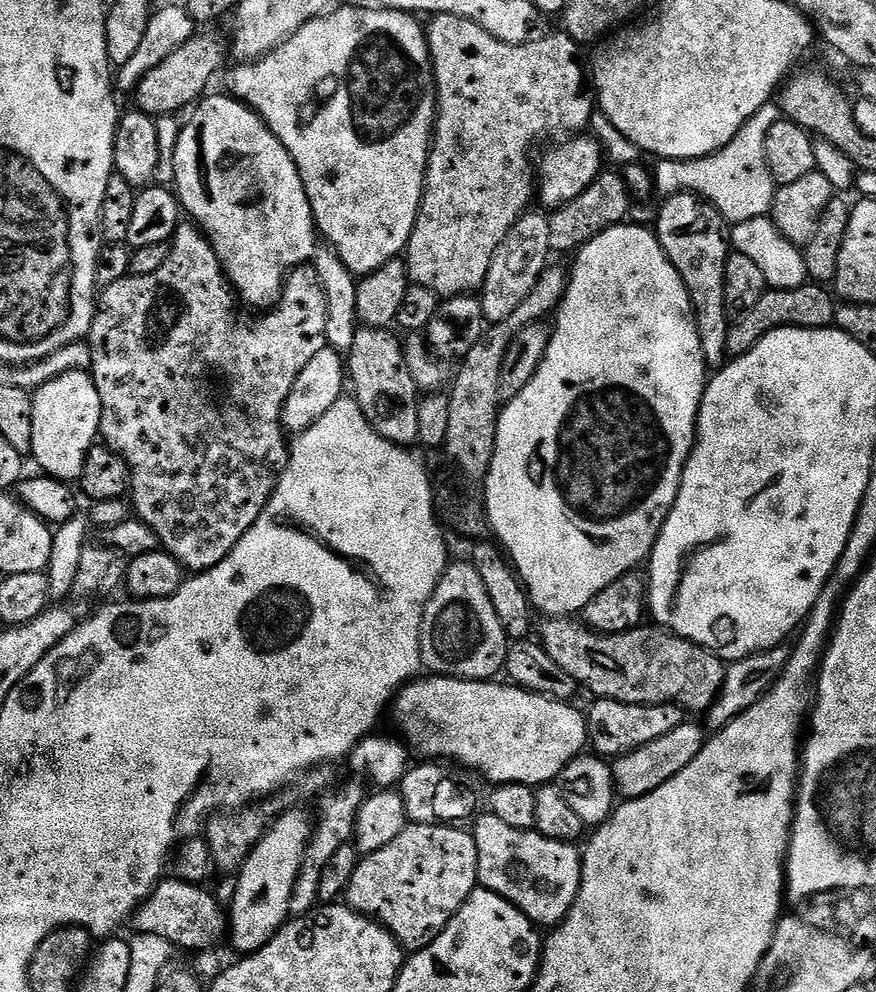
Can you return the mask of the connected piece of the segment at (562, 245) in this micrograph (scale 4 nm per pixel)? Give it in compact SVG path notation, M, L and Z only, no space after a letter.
M601 171L599 178L590 182L590 186L586 186L586 190L582 190L582 194L578 194L578 198L566 202L548 216L550 246L553 253L575 253L594 238L598 238L598 234L623 224L629 219L628 211L634 206L634 199L628 192L623 175L619 171L608 171Z

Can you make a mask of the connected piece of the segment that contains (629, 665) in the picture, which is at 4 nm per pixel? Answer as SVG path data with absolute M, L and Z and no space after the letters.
M544 618L538 624L538 640L545 653L576 680L581 689L589 688L593 697L623 704L679 704L685 713L707 713L718 698L724 681L725 661L710 650L659 626L643 625L631 632L594 632L576 618Z

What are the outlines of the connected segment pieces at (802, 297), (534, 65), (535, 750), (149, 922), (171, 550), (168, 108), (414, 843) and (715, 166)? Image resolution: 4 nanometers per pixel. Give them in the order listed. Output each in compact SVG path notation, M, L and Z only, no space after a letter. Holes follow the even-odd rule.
M807 282L796 289L773 288L765 292L762 298L758 298L758 306L729 323L726 338L729 357L744 356L766 333L773 332L775 328L833 327L835 320L832 319L836 316L835 303L837 304L837 301L833 293L815 282Z
M437 15L431 25L427 25L428 49L432 55L432 73L436 75L436 127L432 129L432 146L428 154L428 169L424 175L424 197L418 210L418 218L414 222L414 230L408 239L406 249L406 263L408 279L418 286L426 286L426 290L434 290L441 298L450 296L466 296L479 293L480 287L486 282L486 274L490 274L490 262L494 262L494 254L498 246L502 246L502 238L510 234L510 230L520 217L524 215L528 204L534 200L534 193L538 188L538 168L532 164L532 147L543 136L552 136L555 132L564 134L580 134L592 120L594 112L594 92L590 87L590 72L580 61L581 45L577 44L567 32L557 30L541 40L529 39L526 44L507 44L491 36L482 26L473 20L464 20L460 16Z
M435 674L425 675L423 678L413 679L404 685L399 692L396 693L391 705L390 716L392 712L392 720L396 723L396 728L401 732L403 743L407 745L413 753L421 752L421 757L427 758L432 762L455 762L459 767L467 768L476 773L477 776L485 781L489 780L489 785L498 784L530 784L539 786L541 784L553 783L559 777L559 774L566 765L568 765L576 756L581 755L585 751L588 744L588 721L585 713L580 712L576 708L571 708L571 703L552 699L548 696L540 696L538 693L528 692L524 688L513 686L511 683L496 684L500 682L489 682L487 680L456 680L453 676L437 676Z
M175 878L161 879L156 889L140 903L140 907L132 913L130 924L136 927L137 933L154 934L172 944L173 949L185 948L188 952L200 952L203 948L212 948L220 939L226 936L226 912L220 909L220 904L208 893L207 887L190 882L182 882Z
M182 222L176 227L176 232L170 241L172 249L170 258L154 274L145 276L128 275L122 282L114 282L114 286L103 289L98 296L98 311L92 329L86 343L92 351L92 367L96 382L96 389L102 398L102 418L100 419L100 436L109 450L123 456L128 463L128 472L132 475L130 485L130 501L136 507L135 515L154 534L158 534L160 548L174 557L189 573L205 572L214 566L223 564L227 556L231 556L234 546L240 545L240 539L258 522L262 510L270 502L274 494L280 475L284 473L284 467L288 464L290 444L286 437L284 427L284 403L290 398L290 390L294 390L294 382L298 382L298 374L318 354L318 350L328 347L326 338L326 290L322 290L322 282L318 278L318 270L315 263L300 264L288 273L288 279L284 282L284 291L279 300L263 313L264 320L257 324L251 324L248 320L240 317L236 309L238 297L227 276L224 275L224 267L218 262L218 258L212 249L212 243L207 236L196 227L195 223ZM212 380L224 380L224 388L228 393L224 401L219 404L212 397Z
M212 30L201 31L190 38L186 46L180 46L174 54L170 54L166 62L154 66L154 70L150 70L142 82L138 82L134 93L135 107L153 118L175 117L183 108L191 109L209 91L208 83L219 74L220 67L224 64L224 52L226 56L225 41L223 44Z
M409 823L394 842L361 859L358 870L354 870L354 878L350 878L346 893L348 907L381 924L409 953L421 952L434 942L434 938L438 938L438 934L442 934L442 930L446 930L454 914L458 914L466 898L470 898L478 886L478 846L475 835L464 830L463 827L446 824Z
M769 102L758 110L734 134L734 138L722 150L704 160L660 160L654 168L655 191L667 198L679 192L690 192L701 200L715 206L729 225L740 224L754 219L756 216L767 217L772 211L772 203L776 197L776 179L770 174L770 166L766 166L766 133L774 122L782 119L782 113L775 103Z

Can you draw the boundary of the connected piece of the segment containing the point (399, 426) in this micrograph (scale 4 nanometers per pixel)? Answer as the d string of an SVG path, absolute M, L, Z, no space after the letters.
M357 327L354 346L350 346L350 350L346 353L346 376L350 381L351 395L358 402L366 422L370 422L375 432L391 444L412 446L418 441L418 406L422 396L408 369L401 337L396 337L394 333L395 331L387 328Z

